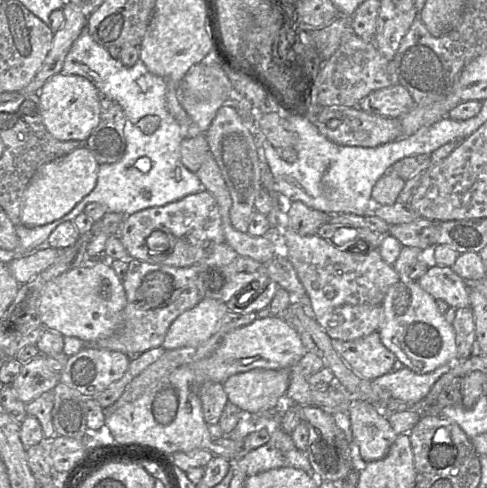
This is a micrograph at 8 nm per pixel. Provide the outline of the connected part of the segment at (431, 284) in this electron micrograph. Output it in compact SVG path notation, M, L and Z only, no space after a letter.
M436 264L416 281L435 300L444 300L450 307L457 309L470 307L468 283L451 267Z

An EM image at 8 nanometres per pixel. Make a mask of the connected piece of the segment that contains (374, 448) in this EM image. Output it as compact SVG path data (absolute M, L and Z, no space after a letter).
M357 398L350 401L347 415L362 461L384 458L398 436L387 418L373 404Z

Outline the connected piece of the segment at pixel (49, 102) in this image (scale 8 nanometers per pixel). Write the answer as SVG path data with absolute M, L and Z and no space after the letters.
M79 75L50 77L39 91L40 110L48 132L60 141L85 142L100 121L99 91L88 79Z

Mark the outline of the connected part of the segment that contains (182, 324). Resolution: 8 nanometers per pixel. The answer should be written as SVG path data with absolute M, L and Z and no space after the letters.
M204 298L171 324L162 347L165 350L172 350L202 344L214 334L228 311L225 302Z

